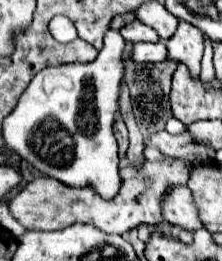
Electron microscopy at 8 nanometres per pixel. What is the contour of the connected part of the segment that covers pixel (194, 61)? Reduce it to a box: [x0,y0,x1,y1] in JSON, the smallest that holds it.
[166,22,204,78]

